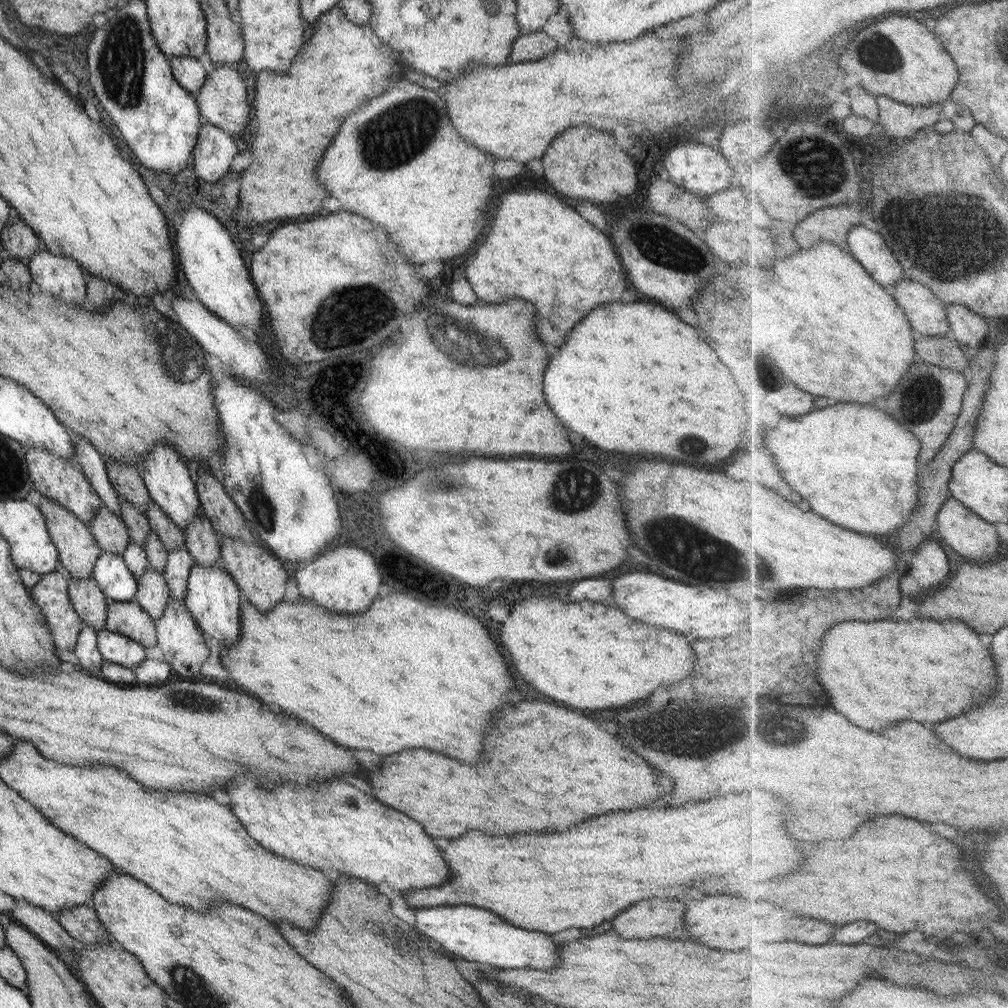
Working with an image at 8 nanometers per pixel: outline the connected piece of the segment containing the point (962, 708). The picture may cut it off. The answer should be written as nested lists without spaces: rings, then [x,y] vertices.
[[[962,619],[943,620],[912,620],[912,622],[896,622],[896,620],[890,620],[890,622],[866,622],[862,620],[854,620],[854,622],[842,622],[838,626],[830,629],[830,634],[824,638],[824,644],[822,644],[822,656],[820,656],[820,680],[832,700],[832,706],[842,712],[844,716],[848,716],[854,724],[860,724],[862,728],[868,728],[868,730],[876,730],[876,732],[882,732],[884,728],[888,728],[890,724],[894,725],[896,722],[904,722],[904,720],[918,720],[918,722],[940,722],[940,720],[950,720],[954,716],[960,716],[968,710],[972,710],[976,704],[984,702],[990,694],[994,694],[996,687],[1000,684],[1000,668],[996,664],[996,660],[992,658],[992,648],[989,644],[983,644],[980,640],[980,634],[976,632],[975,628],[970,628],[970,625]]]

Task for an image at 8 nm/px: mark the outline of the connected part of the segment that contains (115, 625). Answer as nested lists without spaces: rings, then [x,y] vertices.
[[[108,600],[106,630],[118,632],[144,645],[157,645],[155,620],[134,601]]]

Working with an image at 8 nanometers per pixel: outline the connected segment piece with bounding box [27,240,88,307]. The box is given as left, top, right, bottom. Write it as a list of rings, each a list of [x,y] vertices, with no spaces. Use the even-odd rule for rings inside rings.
[[[40,240],[40,249],[34,251],[27,264],[31,280],[38,284],[40,292],[52,294],[67,304],[87,305],[86,272],[78,261],[66,255],[54,255]]]

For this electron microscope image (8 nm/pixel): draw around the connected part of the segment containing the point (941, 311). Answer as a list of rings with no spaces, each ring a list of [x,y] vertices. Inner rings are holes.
[[[908,278],[898,281],[894,296],[908,312],[919,337],[946,337],[952,331],[947,306],[926,284]]]

